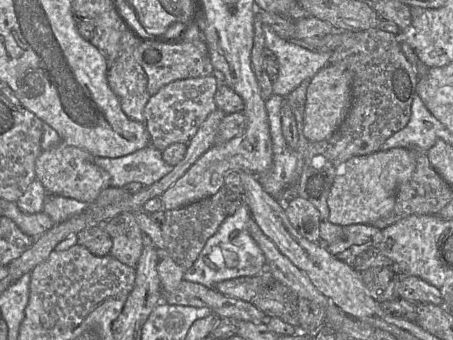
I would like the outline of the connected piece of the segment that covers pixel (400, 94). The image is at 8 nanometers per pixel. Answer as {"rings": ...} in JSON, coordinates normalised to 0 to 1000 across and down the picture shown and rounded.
{"rings":[[[841,85],[773,97],[762,124],[733,153],[724,188],[770,212],[775,312],[753,368],[726,406],[682,418],[669,453],[658,544],[660,579],[680,588],[704,621],[704,715],[717,724],[759,700],[755,665],[724,644],[722,579],[748,494],[777,462],[832,447],[861,400],[898,368],[923,232],[874,103]]]}

